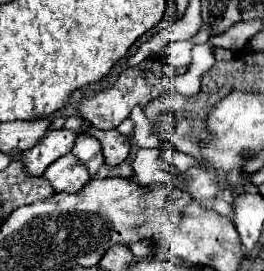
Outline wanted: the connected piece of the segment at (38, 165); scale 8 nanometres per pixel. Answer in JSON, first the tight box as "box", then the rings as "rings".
{"box":[19,129,77,177],"rings":[[[67,129],[49,131],[45,137],[39,139],[39,143],[33,149],[27,149],[25,153],[21,153],[19,159],[25,165],[25,171],[29,171],[29,175],[33,175],[33,177],[41,177],[43,171],[53,161],[57,161],[59,157],[63,157],[71,151],[75,137],[77,135]]]}

